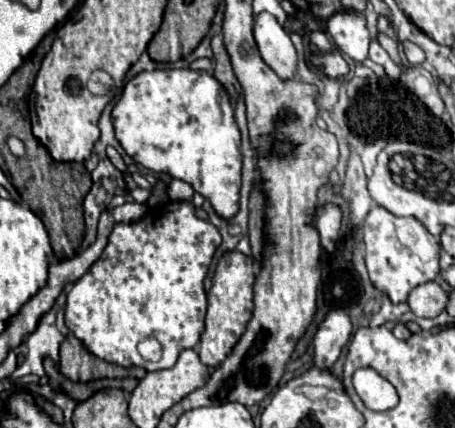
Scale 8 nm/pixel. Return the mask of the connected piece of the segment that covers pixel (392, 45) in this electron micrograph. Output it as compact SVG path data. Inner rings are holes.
M378 35L378 41L380 41L380 45L388 51L388 55L398 63L398 65L402 65L402 59L400 59L400 55L398 55L398 43L394 41L394 39L390 39L388 35Z

